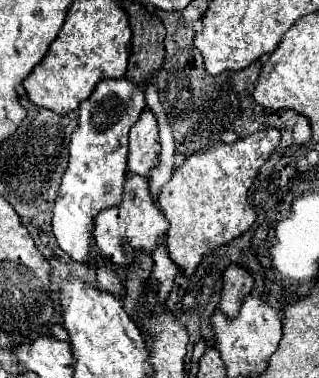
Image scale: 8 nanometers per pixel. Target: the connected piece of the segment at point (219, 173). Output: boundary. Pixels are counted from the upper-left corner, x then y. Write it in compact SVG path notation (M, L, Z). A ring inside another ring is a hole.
M278 129L258 131L238 139L232 145L220 143L218 147L186 157L184 165L176 169L172 179L162 187L158 205L164 217L170 221L168 253L188 277L194 275L196 267L208 253L220 245L228 245L254 225L256 211L248 201L248 191L260 167L268 161L278 143Z

